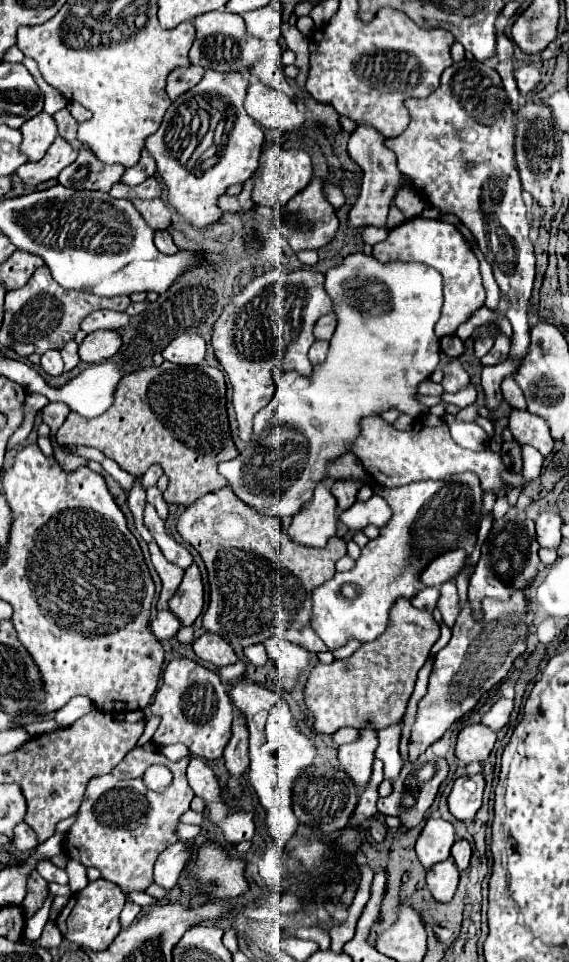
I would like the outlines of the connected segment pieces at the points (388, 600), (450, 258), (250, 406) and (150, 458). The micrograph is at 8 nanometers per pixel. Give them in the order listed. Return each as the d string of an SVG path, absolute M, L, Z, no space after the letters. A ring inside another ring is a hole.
M455 473L441 481L415 481L405 487L385 489L375 485L373 491L381 495L391 507L393 517L389 525L379 529L379 537L361 549L355 569L335 573L331 581L313 591L311 627L329 647L329 651L345 645L349 639L373 641L389 621L389 609L399 597L411 599L419 591L419 573L445 551L459 547L475 547L477 529L481 523L481 485L475 473ZM461 533L461 535L459 535ZM343 585L355 587L355 597L343 597Z
M415 217L409 219L407 223L395 227L389 231L389 237L383 243L373 245L373 255L381 263L389 261L419 261L425 263L433 269L437 269L443 275L443 309L441 309L441 319L435 325L437 337L453 335L455 329L465 323L477 309L483 307L485 301L485 289L481 281L481 271L479 271L479 261L471 247L465 243L457 227L451 223L443 223L437 219L423 219Z
M273 269L249 281L215 321L211 345L217 361L231 381L233 409L237 415L239 437L243 441L249 441L251 437L253 415L271 401L271 397L265 397L265 387L273 385L271 373L283 355L287 359L287 369L311 375L307 351L315 341L313 325L329 311L333 311L333 305L323 289L323 275L319 271L299 269L285 273L281 269Z
M163 361L163 365L159 367L147 367L137 373L125 375L123 381L119 381L117 385L117 393L113 395L115 395L113 405L99 417L85 419L77 413L69 413L55 435L57 443L95 447L105 457L113 459L123 471L135 477L143 475L149 469L149 465L159 463L163 471L171 477L169 487L165 491L167 503L181 503L187 507L205 493L217 491L227 485L227 481L219 475L217 465L221 461L237 457L237 449L235 443L231 441L229 421L225 413L225 375L219 369L209 365L183 367Z

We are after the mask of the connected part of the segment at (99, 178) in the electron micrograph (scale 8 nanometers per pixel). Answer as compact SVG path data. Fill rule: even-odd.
M79 149L79 157L65 171L59 173L57 183L77 191L111 191L121 179L125 167L101 163L89 149Z

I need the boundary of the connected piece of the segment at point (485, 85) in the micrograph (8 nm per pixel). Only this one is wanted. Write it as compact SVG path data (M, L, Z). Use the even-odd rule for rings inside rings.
M467 61L453 63L449 69L445 69L441 77L439 89L433 91L427 99L407 99L405 107L409 109L409 127L393 139L385 141L385 147L391 149L397 155L399 171L411 181L411 187L429 199L431 205L435 205L441 213L455 213L465 227L473 233L477 239L477 245L485 257L485 261L493 267L495 281L505 297L509 297L509 309L505 311L505 317L513 325L513 345L509 351L509 359L495 365L495 367L483 367L481 373L481 385L485 391L483 405L489 411L497 411L497 407L503 403L501 395L501 381L515 371L515 367L523 361L527 349L529 349L529 323L527 323L527 307L529 297L533 289L533 277L535 277L535 255L533 255L533 243L529 239L529 217L527 207L523 203L523 189L515 165L515 123L513 123L513 109L509 105L507 93L501 85L501 77L495 73L495 69L485 67L479 61Z

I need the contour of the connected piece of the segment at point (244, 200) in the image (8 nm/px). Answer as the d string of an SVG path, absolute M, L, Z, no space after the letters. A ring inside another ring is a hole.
M253 175L253 177L243 185L241 195L237 195L237 197L223 195L223 197L219 199L219 207L221 207L223 211L227 211L227 213L245 213L245 211L253 209L253 201L251 201L251 191L249 191L249 189L251 189L255 177L257 177L257 175Z

